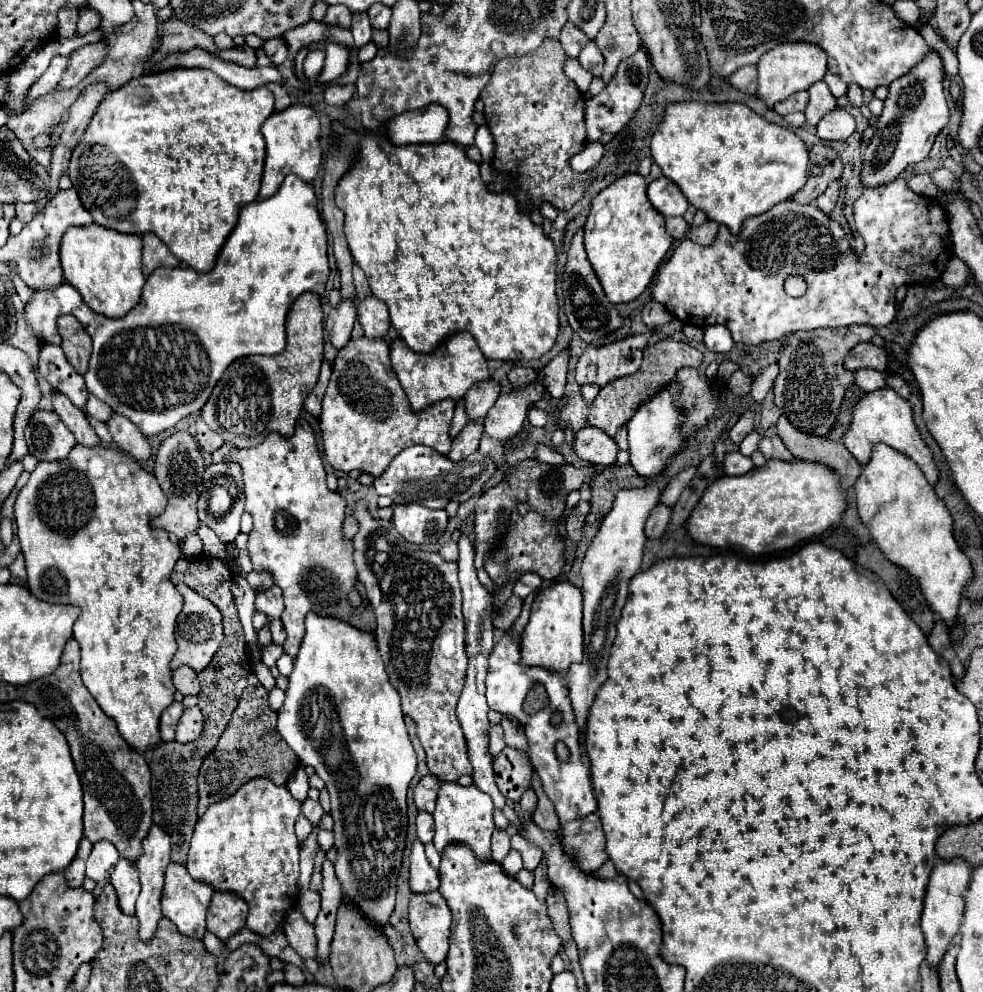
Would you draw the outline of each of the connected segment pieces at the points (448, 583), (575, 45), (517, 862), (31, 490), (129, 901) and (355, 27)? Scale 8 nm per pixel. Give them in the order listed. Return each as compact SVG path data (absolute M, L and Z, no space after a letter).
M358 498L352 510L358 532L354 542L354 564L358 570L358 580L362 582L366 596L376 612L376 638L382 652L390 684L398 690L402 700L402 710L416 722L416 734L428 756L428 768L434 776L442 780L458 780L464 774L472 774L470 760L466 756L466 740L462 728L456 720L456 702L462 694L466 682L466 628L462 618L462 592L458 584L458 564L444 562L438 554L426 550L406 550L398 540L380 526L370 510L366 498Z
M566 22L566 26L560 32L560 44L562 44L562 50L566 56L576 58L588 42L590 42L590 38L582 30L578 30L572 22Z
M512 848L512 850L508 852L508 856L504 858L504 862L502 862L502 868L504 868L510 876L514 876L514 874L522 868L522 858L520 858L520 852Z
M76 444L66 460L38 462L14 504L16 534L26 558L30 592L46 602L80 606L74 638L82 648L82 682L98 706L116 720L122 738L140 752L160 742L158 720L176 692L170 680L170 660L176 652L174 628L182 598L170 582L170 572L176 560L198 558L184 556L178 544L170 542L166 530L150 526L150 520L164 508L166 494L154 474L146 472L134 458L110 446L88 448L82 444Z
M120 858L116 864L116 870L110 876L112 886L118 894L118 904L124 914L134 914L134 904L140 894L140 878L138 868L128 858Z
M356 12L352 16L352 34L354 34L354 44L360 48L366 42L370 42L372 38L372 26L370 26L370 18L366 12Z

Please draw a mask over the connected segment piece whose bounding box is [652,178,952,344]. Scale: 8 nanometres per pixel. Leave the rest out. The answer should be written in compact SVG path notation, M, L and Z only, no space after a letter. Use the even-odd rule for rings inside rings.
M896 178L894 182L878 188L864 188L862 196L854 202L854 220L856 230L866 244L864 254L854 254L850 250L850 244L838 222L820 210L812 212L812 204L800 206L794 200L780 202L778 206L766 210L766 214L746 218L740 234L730 234L726 226L720 226L716 240L710 246L698 246L686 236L676 246L670 260L660 266L652 296L684 324L698 328L724 324L738 344L760 344L778 340L790 332L826 326L886 326L896 318L896 288L900 284L928 284L940 278L946 260L952 256L948 220L936 198L922 198L920 194L914 194L904 178ZM802 238L810 238L808 248L812 254L812 268L808 266L808 250L804 264ZM790 274L802 274L806 278L808 292L804 296L792 298L784 292L784 280Z

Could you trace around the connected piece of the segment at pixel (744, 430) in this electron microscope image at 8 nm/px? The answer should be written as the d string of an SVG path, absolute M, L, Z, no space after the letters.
M748 410L732 428L730 428L730 440L732 440L732 444L740 444L742 442L742 438L748 434L748 432L752 432L752 420L754 420L754 414Z

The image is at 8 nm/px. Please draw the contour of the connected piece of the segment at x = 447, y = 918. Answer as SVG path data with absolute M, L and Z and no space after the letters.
M438 890L430 894L412 894L408 922L426 960L440 964L448 952L448 936L452 926L452 914L442 894Z

